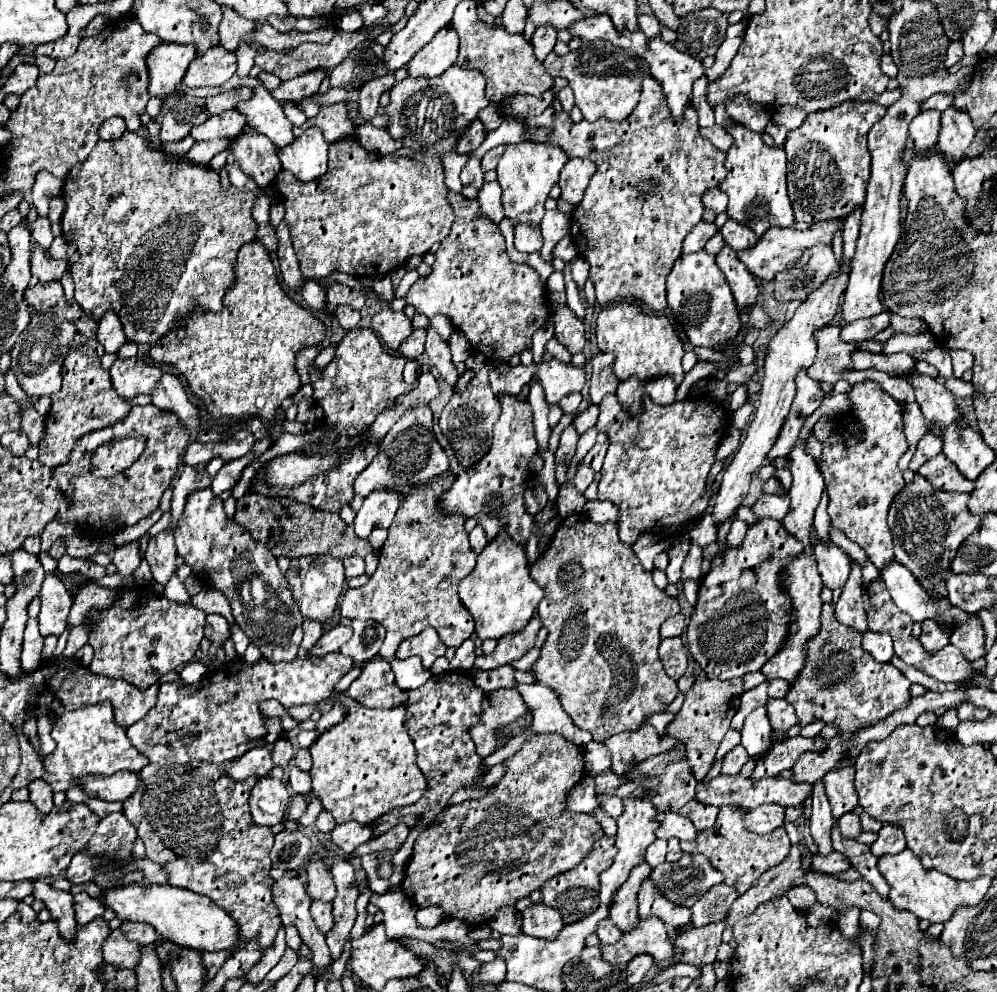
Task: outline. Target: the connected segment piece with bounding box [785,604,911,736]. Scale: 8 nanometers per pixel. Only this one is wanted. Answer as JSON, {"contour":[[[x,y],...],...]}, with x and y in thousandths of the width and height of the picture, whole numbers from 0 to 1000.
{"contour":[[[825,609],[823,627],[825,627],[823,637],[809,649],[807,671],[805,671],[801,683],[797,688],[793,688],[793,696],[787,702],[799,716],[801,730],[811,730],[813,726],[834,728],[844,734],[842,742],[846,742],[848,738],[858,738],[862,734],[880,730],[882,726],[892,722],[898,714],[912,708],[912,704],[914,704],[912,702],[912,685],[906,681],[906,677],[900,675],[892,667],[890,669],[880,667],[872,657],[868,657],[864,651],[864,637],[842,629],[838,623],[838,617],[836,617],[836,609]]]}

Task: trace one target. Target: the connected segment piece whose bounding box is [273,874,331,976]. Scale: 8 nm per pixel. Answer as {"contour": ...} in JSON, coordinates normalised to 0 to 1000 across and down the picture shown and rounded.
{"contour":[[[302,881],[280,885],[274,891],[274,907],[280,915],[282,929],[292,929],[300,938],[306,952],[312,956],[314,974],[318,976],[318,982],[328,984],[332,960],[330,954],[326,952],[326,942],[318,938],[310,921],[310,913],[314,907],[306,897],[306,885]]]}

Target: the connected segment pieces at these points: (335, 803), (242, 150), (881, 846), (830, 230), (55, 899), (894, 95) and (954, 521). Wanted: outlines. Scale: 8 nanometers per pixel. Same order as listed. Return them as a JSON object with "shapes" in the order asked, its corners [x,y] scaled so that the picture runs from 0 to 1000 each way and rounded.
{"shapes":[[[[346,698],[336,700],[336,708],[338,706],[342,706],[350,714],[348,724],[342,730],[334,732],[332,736],[324,738],[316,746],[316,750],[310,754],[312,764],[314,764],[314,774],[312,774],[314,800],[318,800],[324,815],[334,821],[338,831],[352,829],[352,827],[356,827],[360,831],[372,831],[374,827],[378,827],[380,823],[384,823],[396,815],[416,810],[424,802],[428,788],[426,788],[426,782],[422,780],[422,776],[418,774],[416,754],[414,754],[414,748],[412,748],[406,732],[404,732],[406,714],[372,716],[372,714],[358,710]]],[[[242,135],[230,151],[214,157],[210,167],[216,173],[222,173],[230,161],[230,155],[234,155],[234,159],[240,161],[246,175],[252,175],[260,188],[270,188],[276,181],[276,177],[282,173],[278,151],[280,149],[268,137]]],[[[886,833],[882,837],[882,845],[880,849],[874,851],[874,859],[878,863],[888,863],[888,861],[902,861],[904,857],[910,855],[910,849],[908,849],[908,841],[904,839],[904,835],[900,833]]],[[[831,222],[831,224],[823,224],[807,234],[797,232],[797,230],[771,230],[771,234],[767,234],[759,246],[755,250],[747,250],[747,254],[741,254],[739,260],[751,270],[751,274],[755,278],[759,278],[761,282],[775,282],[779,274],[783,274],[791,264],[799,262],[809,250],[823,246],[823,244],[834,244],[838,238],[838,232],[846,228],[846,222]]],[[[41,887],[33,891],[33,903],[37,907],[43,907],[53,927],[57,927],[57,935],[61,944],[65,944],[65,948],[73,948],[73,940],[77,938],[75,919],[73,919],[73,903],[69,899],[55,897],[47,889],[41,889]]],[[[900,89],[900,91],[896,91],[896,93],[886,93],[886,95],[880,95],[880,97],[876,99],[876,103],[890,109],[890,107],[894,107],[894,105],[902,99],[902,95],[904,95],[904,89]]],[[[918,478],[916,486],[908,488],[908,492],[900,496],[892,512],[892,532],[898,546],[900,567],[910,571],[936,601],[950,603],[948,591],[936,591],[934,587],[938,587],[938,583],[942,585],[944,577],[954,577],[960,552],[984,528],[984,522],[972,516],[970,504],[972,498],[940,494],[924,478]]]]}

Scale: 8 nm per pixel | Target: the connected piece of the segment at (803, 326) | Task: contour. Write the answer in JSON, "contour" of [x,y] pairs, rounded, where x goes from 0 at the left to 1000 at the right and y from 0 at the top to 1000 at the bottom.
{"contour":[[[846,268],[840,274],[840,278],[831,278],[831,282],[827,282],[827,286],[823,286],[823,290],[817,290],[815,294],[811,294],[811,298],[807,300],[807,304],[799,310],[797,319],[785,327],[785,331],[777,337],[775,345],[771,345],[769,351],[769,359],[767,359],[767,377],[763,383],[763,405],[761,411],[757,415],[755,425],[751,427],[749,433],[749,442],[745,444],[741,456],[735,460],[735,466],[729,470],[729,474],[725,476],[725,486],[719,498],[719,508],[715,512],[715,522],[721,528],[725,528],[731,518],[743,510],[745,502],[751,496],[751,488],[753,488],[753,480],[755,476],[759,476],[759,472],[765,470],[771,454],[775,452],[775,448],[779,446],[779,440],[783,435],[783,427],[787,425],[787,419],[791,417],[793,405],[797,401],[797,379],[803,373],[809,373],[819,357],[819,345],[815,343],[815,335],[819,335],[819,331],[827,331],[827,327],[834,327],[842,315],[842,304],[844,298],[848,296],[850,284],[852,284],[852,274],[854,268]]]}

